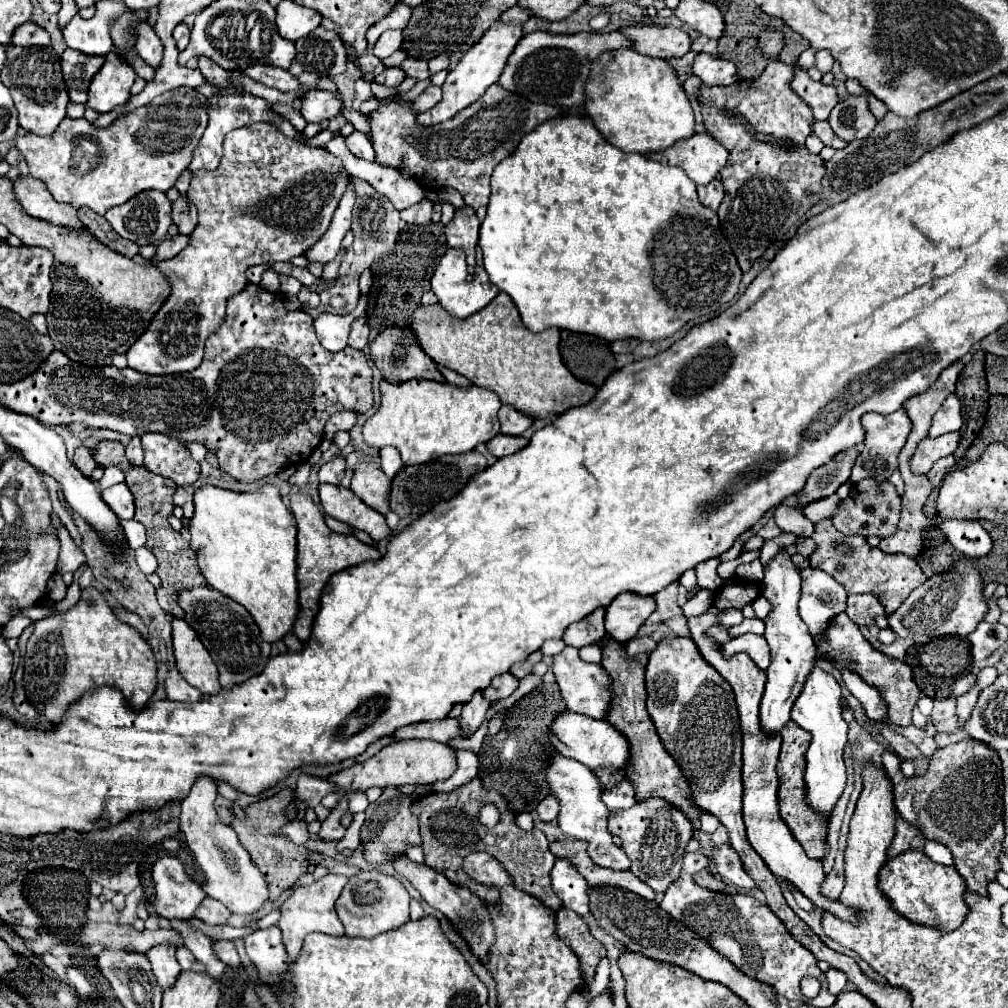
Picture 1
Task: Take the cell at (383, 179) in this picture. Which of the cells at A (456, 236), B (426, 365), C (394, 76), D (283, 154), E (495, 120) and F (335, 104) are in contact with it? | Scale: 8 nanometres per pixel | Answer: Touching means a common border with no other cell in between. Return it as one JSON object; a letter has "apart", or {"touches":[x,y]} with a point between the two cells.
{"A":"apart","B":"apart","C":"apart","D":{"touches":[340,161]},"E":{"touches":[388,166]},"F":"apart"}

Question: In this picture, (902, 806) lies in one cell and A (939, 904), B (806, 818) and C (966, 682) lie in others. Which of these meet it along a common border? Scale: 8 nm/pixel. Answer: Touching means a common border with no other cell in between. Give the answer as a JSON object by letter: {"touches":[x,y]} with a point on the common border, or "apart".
{"A":{"touches":[960,875]},"B":"apart","C":"apart"}

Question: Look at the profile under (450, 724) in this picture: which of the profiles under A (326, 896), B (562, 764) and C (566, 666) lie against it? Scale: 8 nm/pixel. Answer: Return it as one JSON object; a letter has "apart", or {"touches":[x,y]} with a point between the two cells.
{"A":"apart","B":"apart","C":"apart"}

